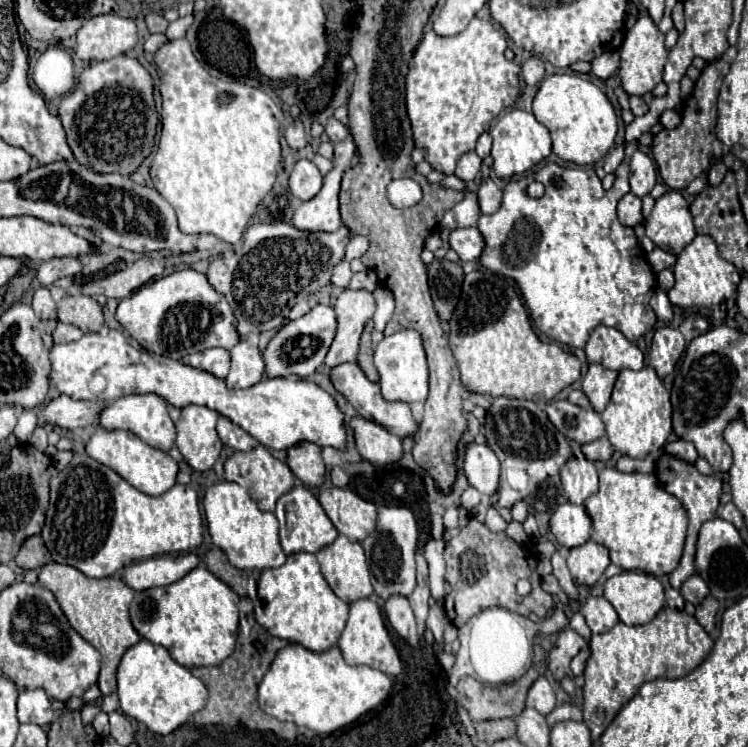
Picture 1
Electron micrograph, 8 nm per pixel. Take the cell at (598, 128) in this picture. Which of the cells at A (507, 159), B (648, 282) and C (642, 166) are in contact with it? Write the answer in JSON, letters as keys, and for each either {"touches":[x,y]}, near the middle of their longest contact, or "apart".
{"A":{"touches":[544,127]},"B":{"touches":[586,166]},"C":"apart"}

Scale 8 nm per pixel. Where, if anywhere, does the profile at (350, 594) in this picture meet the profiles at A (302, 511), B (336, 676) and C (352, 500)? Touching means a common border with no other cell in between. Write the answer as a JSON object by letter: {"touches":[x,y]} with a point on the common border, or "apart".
{"A":{"touches":[328,544]},"B":"apart","C":{"touches":[348,538]}}

